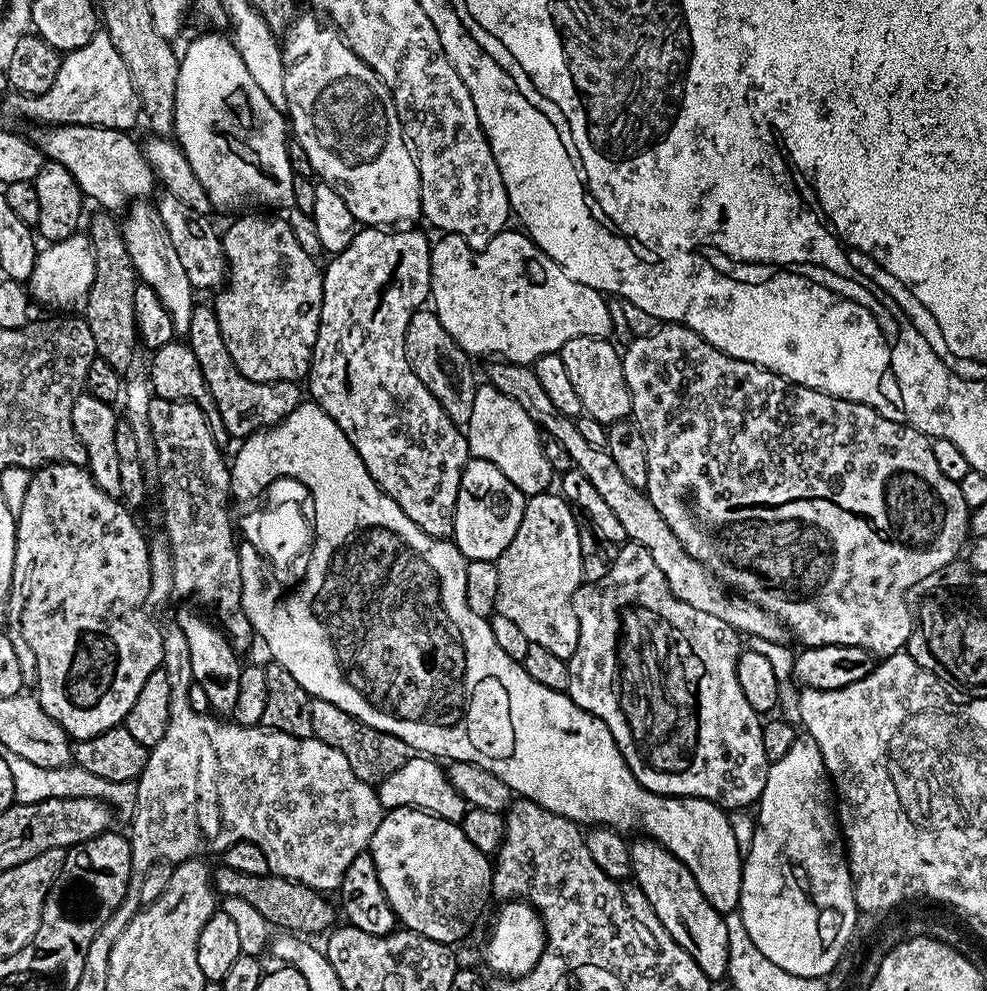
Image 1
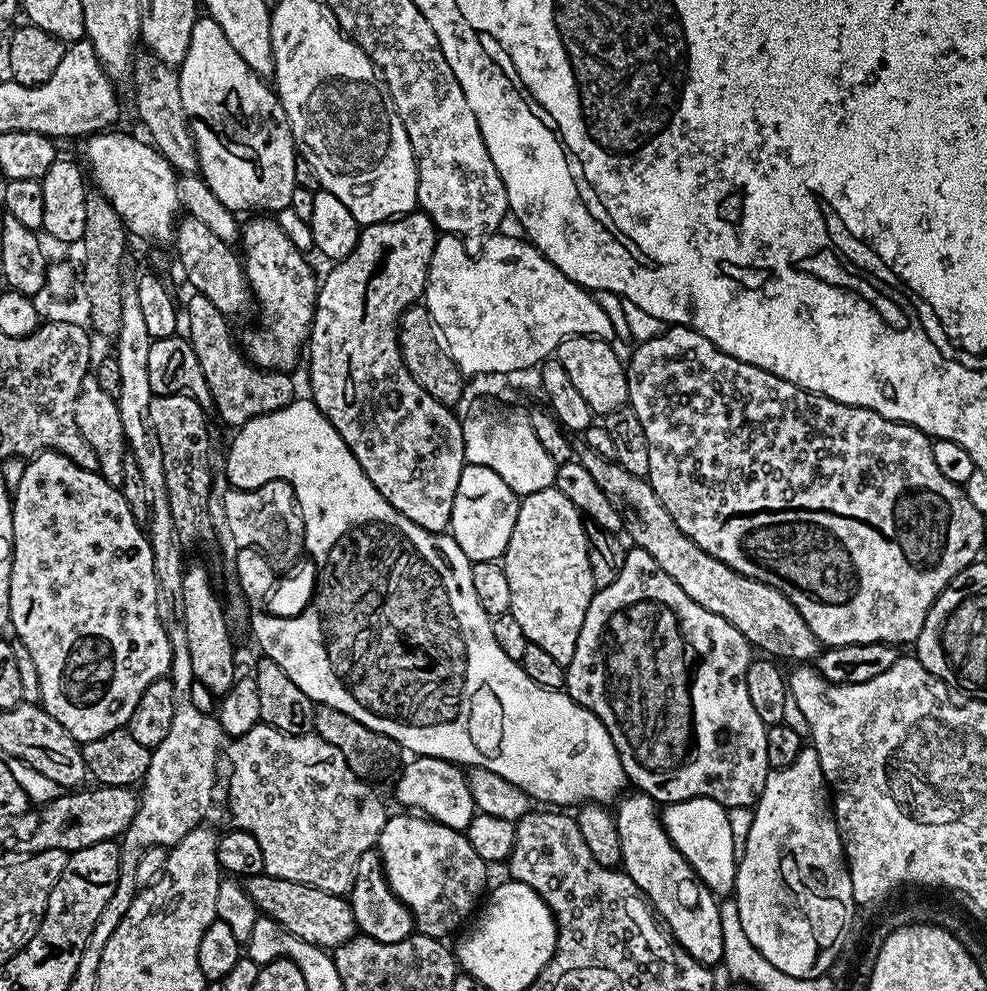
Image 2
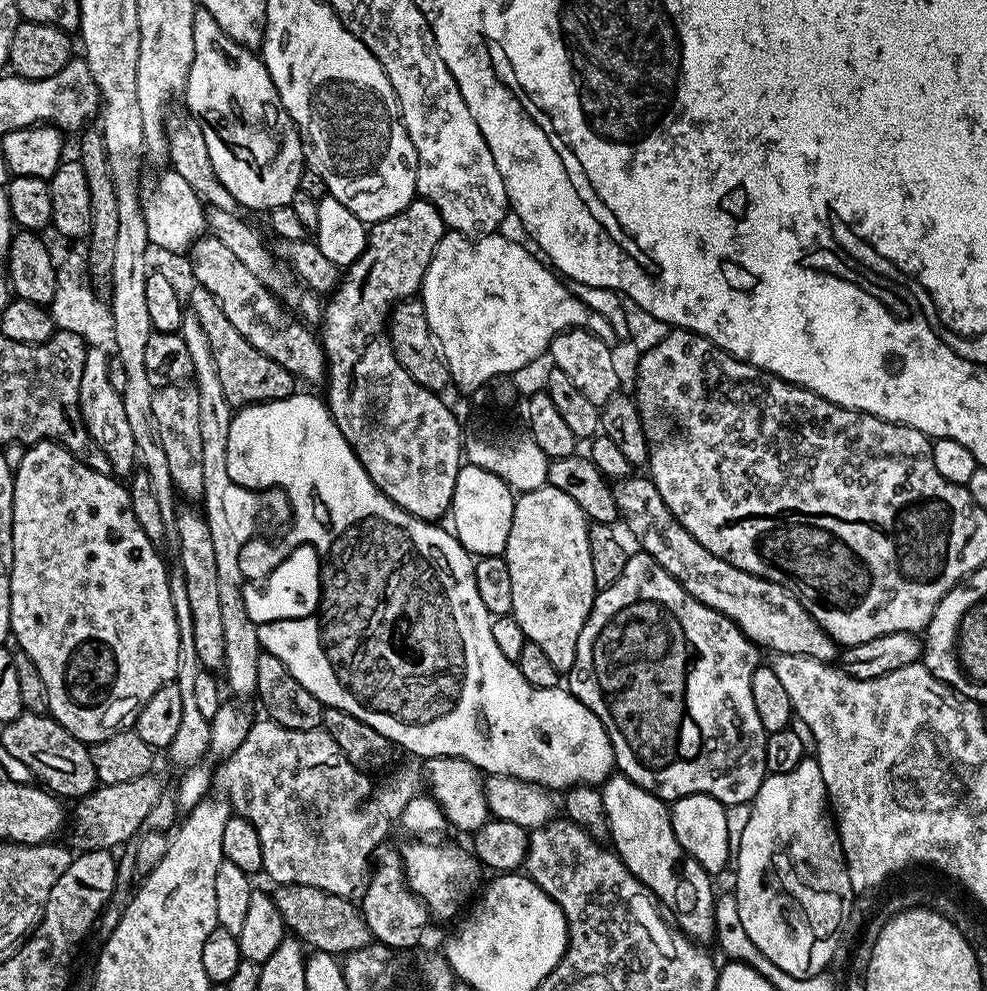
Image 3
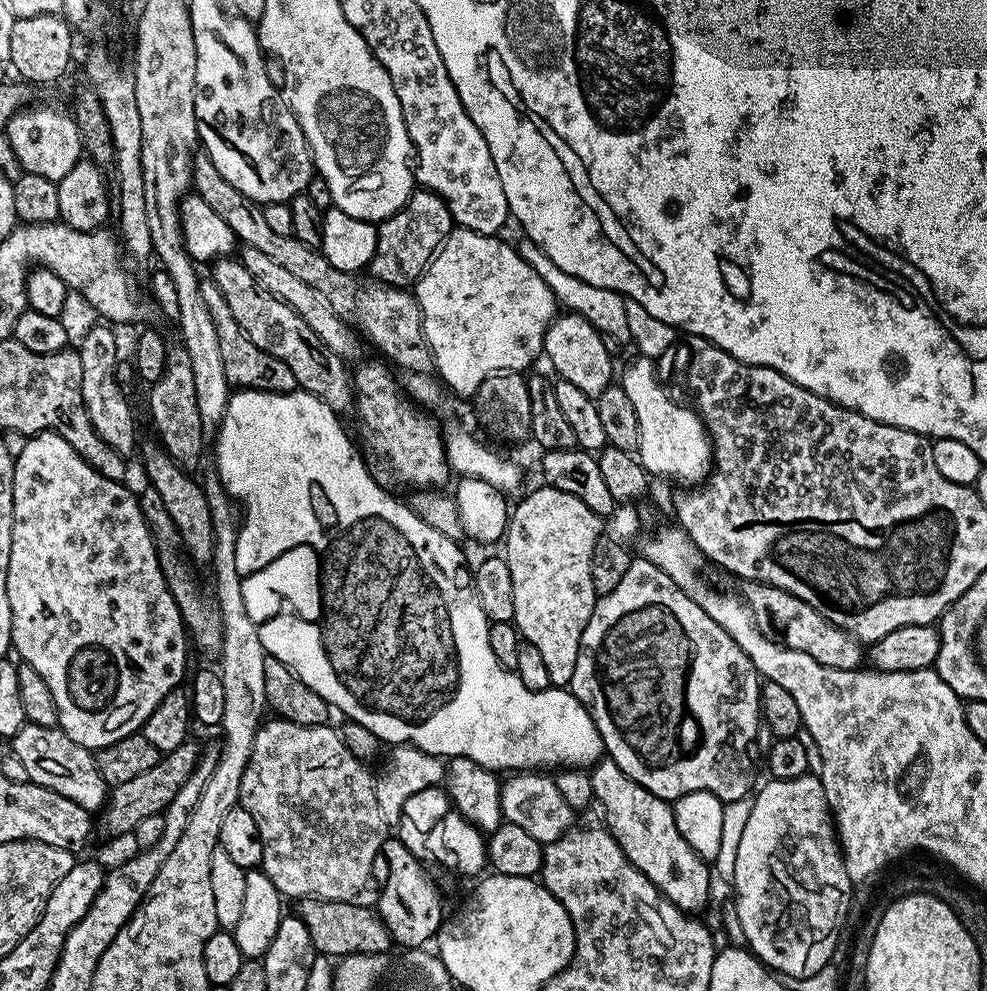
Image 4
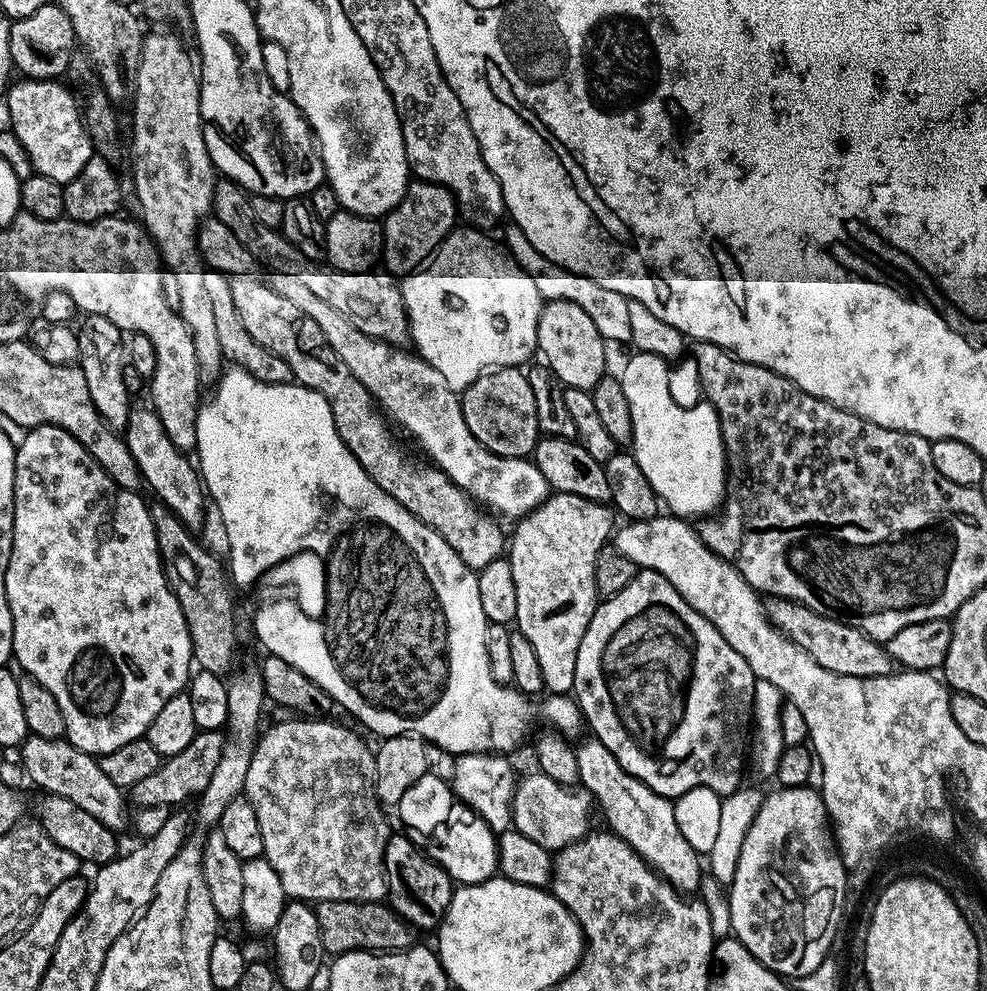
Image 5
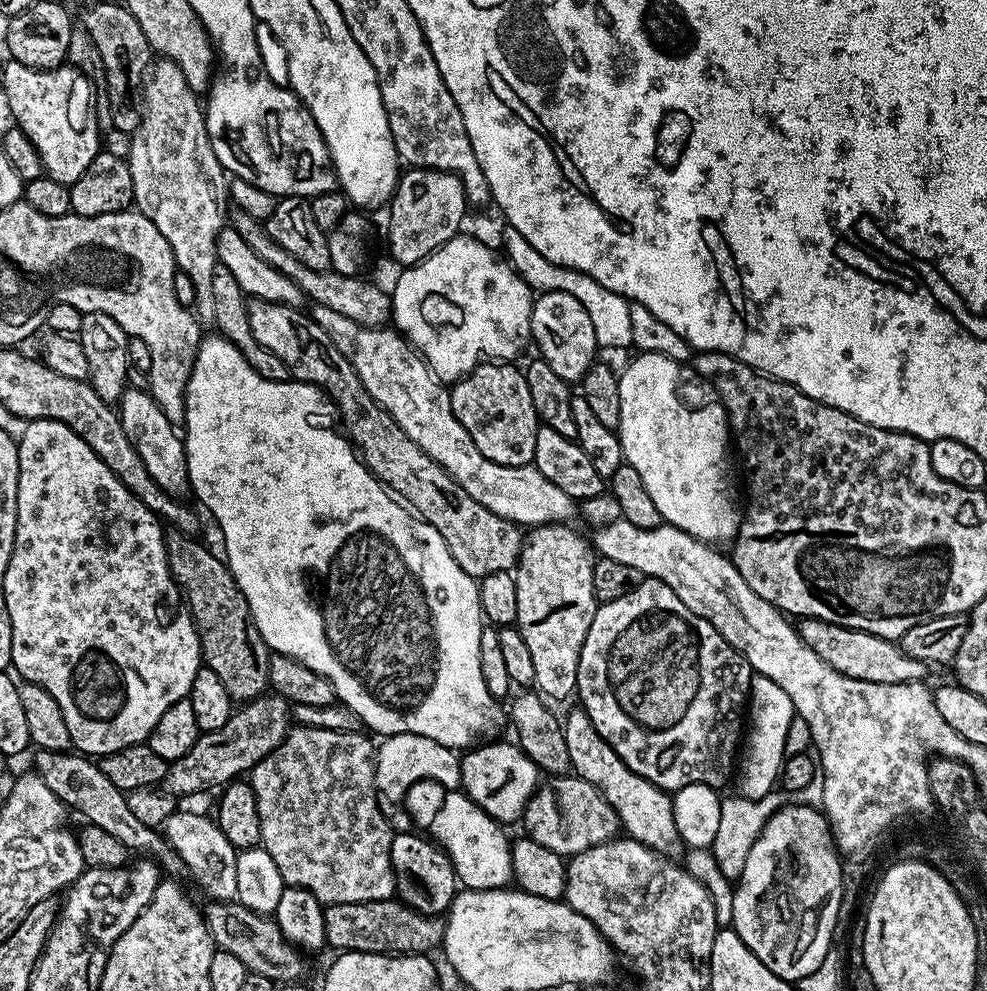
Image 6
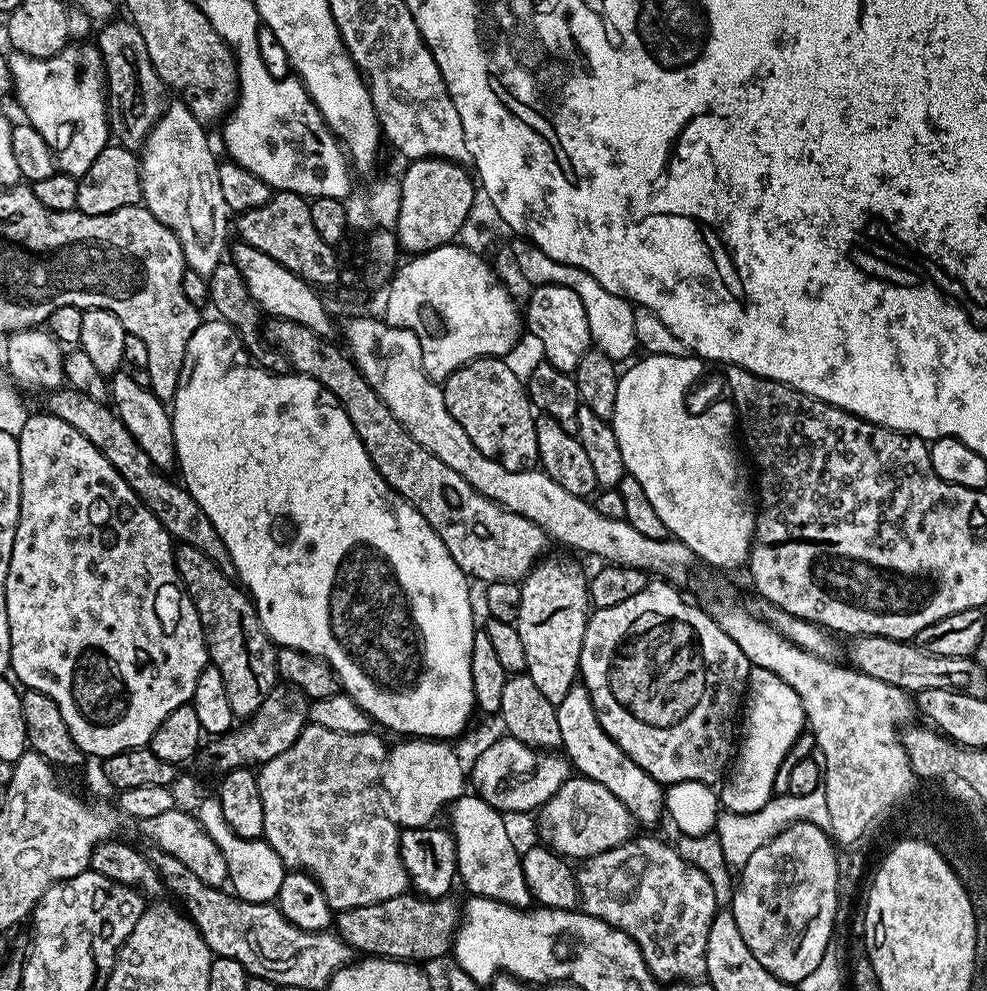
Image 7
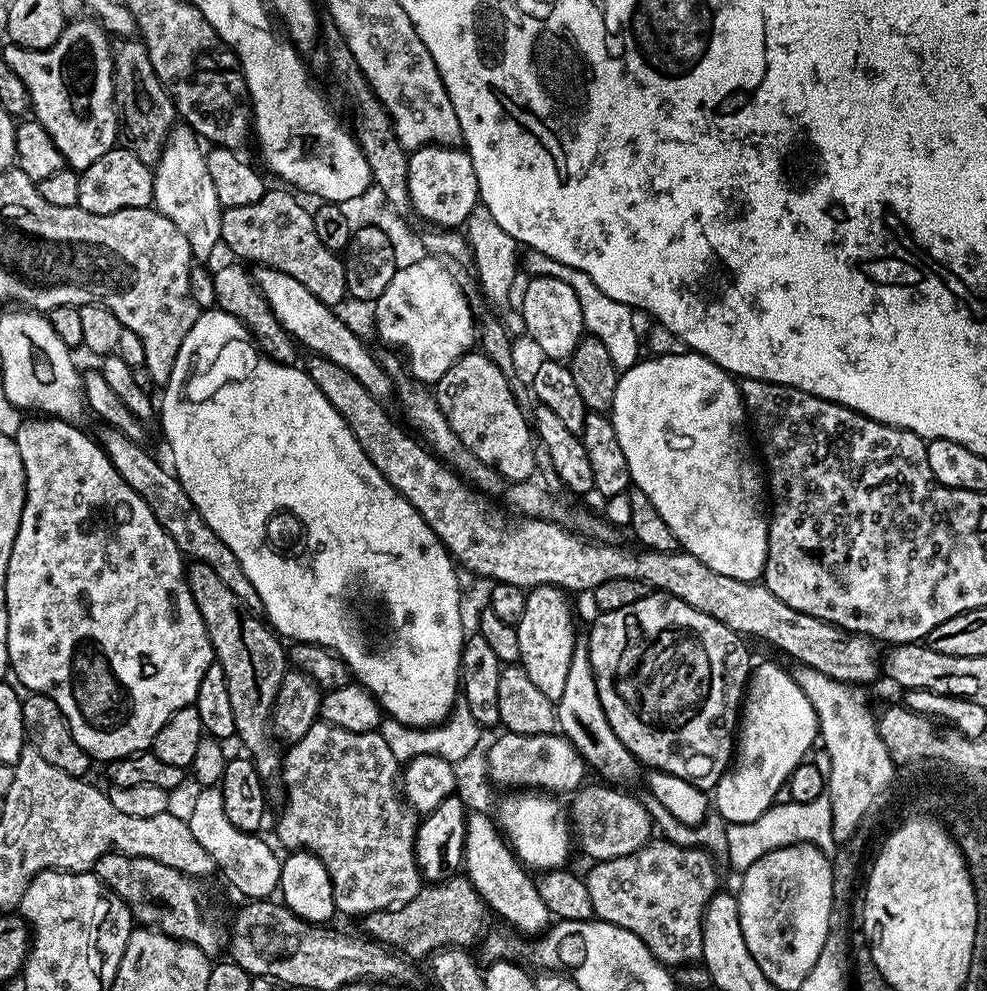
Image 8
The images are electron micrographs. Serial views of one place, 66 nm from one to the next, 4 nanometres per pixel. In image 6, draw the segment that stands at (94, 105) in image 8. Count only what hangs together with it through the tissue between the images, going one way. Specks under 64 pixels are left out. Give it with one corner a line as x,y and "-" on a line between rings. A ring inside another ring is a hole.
9,59
7,63
4,68
4,100
16,119
13,120
15,127
20,128
26,134
26,138
30,138
30,142
34,142
34,150
38,150
47,176
69,186
78,182
78,178
86,174
86,166
90,166
90,162
94,162
94,158
102,150
102,129
98,123
97,109
88,108
84,112
83,106
76,104
80,100
76,88
86,87
89,77
71,66
31,68
22,66
22,62
13,59

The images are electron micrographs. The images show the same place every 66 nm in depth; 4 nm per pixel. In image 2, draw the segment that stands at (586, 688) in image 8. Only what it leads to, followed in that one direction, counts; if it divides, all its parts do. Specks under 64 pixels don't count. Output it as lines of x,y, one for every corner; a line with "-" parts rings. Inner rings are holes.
639,790
630,792
614,808
618,837
621,843
622,870
639,886
649,905
654,909
655,915
666,925
671,939
684,948
686,954
690,954
690,958
694,958
705,966
719,965
723,958
723,946
717,897
698,878
698,874
692,869
690,862
686,862
684,855
674,846
674,842
670,842
664,829
664,821
658,815
656,801

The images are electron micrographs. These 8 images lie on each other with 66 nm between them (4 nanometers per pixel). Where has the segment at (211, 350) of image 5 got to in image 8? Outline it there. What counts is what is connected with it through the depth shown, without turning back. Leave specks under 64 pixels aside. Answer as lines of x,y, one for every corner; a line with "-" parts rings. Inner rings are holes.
180,122
168,134
168,141
159,160
154,165
152,178
152,204
161,212
190,242
192,255
197,261
204,262
208,255
220,244
222,230
221,206
214,182
210,179
210,170
206,170
206,152
202,141
194,129

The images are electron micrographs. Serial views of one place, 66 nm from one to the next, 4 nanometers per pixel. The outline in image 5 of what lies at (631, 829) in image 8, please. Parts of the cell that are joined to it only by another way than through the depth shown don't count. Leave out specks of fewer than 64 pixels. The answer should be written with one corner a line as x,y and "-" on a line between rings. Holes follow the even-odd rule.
533,771
533,776
519,777
516,793
512,799
512,828
515,831
526,834
526,838
538,842
538,846
547,848
549,852
555,854
561,848
570,846
578,842
583,836
587,836
592,824
592,812
594,813
594,801
591,792
584,791
583,787
568,787
560,785
553,778
548,778
542,771

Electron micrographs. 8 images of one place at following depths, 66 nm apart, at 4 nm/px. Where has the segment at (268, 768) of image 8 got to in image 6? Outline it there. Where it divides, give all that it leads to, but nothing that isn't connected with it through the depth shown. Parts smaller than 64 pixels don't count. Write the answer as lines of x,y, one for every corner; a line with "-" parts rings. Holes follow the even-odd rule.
165,531
164,545
170,574
180,587
188,611
192,613
192,621
200,639
203,667
214,670
214,674
222,678
222,686
226,686
233,701
251,702
257,696
265,695
269,687
270,649
252,621
250,604
234,582
227,563
198,541
185,532

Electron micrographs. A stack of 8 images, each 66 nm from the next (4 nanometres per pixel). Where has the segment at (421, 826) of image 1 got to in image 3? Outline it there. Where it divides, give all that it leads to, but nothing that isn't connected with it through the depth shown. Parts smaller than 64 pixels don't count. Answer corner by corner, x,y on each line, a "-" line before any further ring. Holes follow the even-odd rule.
412,838
408,841
408,845
400,848
400,861
404,864
404,877
408,879
412,893
428,907
428,915
433,921
448,920
456,915
459,917
460,907
464,903
467,905
481,887
480,861
467,847
459,848
456,844
431,844
432,840
428,838

